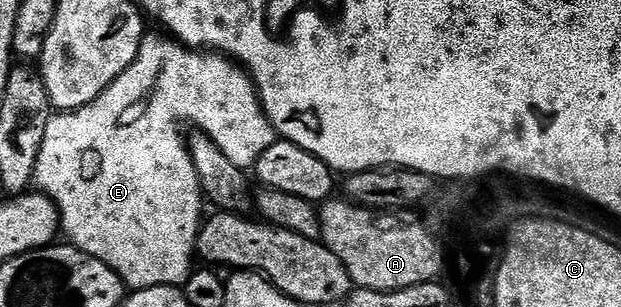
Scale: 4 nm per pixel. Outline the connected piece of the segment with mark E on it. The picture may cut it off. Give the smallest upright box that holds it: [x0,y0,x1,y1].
[34,32,277,291]

